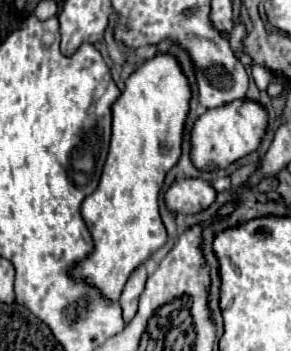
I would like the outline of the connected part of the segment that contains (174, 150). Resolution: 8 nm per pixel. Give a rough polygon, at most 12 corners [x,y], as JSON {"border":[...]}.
{"border":[[144,61],[112,105],[94,239],[68,271],[118,301],[168,239],[158,211],[190,87]]}

